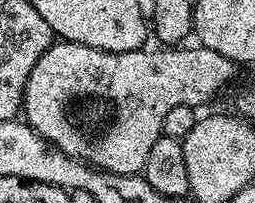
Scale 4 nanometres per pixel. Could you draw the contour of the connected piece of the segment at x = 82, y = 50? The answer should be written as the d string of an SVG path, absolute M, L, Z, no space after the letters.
M58 40L41 56L39 63L35 63L27 79L23 102L24 120L43 139L59 147L59 151L71 155L76 161L83 161L108 173L128 177L140 174L147 163L147 151L151 151L153 141L163 135L161 128L167 111L180 105L202 107L224 85L231 84L233 76L239 72L235 62L219 55L219 51L200 47L156 48L112 53Z

